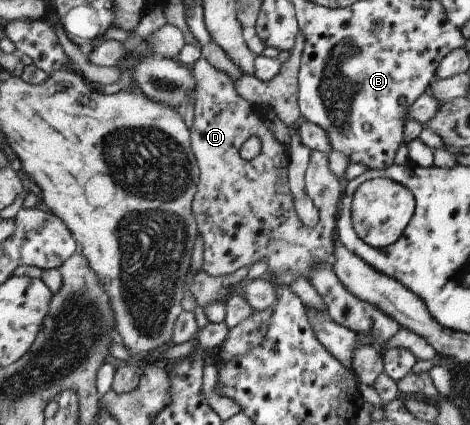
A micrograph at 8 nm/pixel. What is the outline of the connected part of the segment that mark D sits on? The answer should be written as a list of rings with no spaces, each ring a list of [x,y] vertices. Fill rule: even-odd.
[[[203,57],[195,60],[192,68],[193,79],[195,79],[195,97],[193,103],[193,123],[191,123],[191,127],[189,127],[188,132],[190,139],[190,148],[195,156],[198,174],[197,174],[197,185],[195,190],[194,199],[191,200],[191,211],[193,211],[193,215],[196,221],[197,233],[199,233],[199,237],[201,237],[201,241],[203,241],[203,258],[201,269],[210,275],[229,275],[234,271],[237,271],[239,268],[250,267],[253,265],[255,261],[259,261],[259,259],[265,259],[265,265],[267,265],[267,271],[262,275],[262,277],[271,282],[273,279],[273,275],[275,275],[275,283],[279,283],[279,285],[291,285],[297,277],[307,278],[307,275],[311,273],[311,269],[313,269],[313,265],[317,265],[317,263],[323,263],[323,261],[333,260],[333,241],[336,239],[336,227],[335,221],[337,221],[338,217],[338,206],[339,201],[341,199],[341,195],[343,192],[343,180],[337,179],[331,171],[329,171],[328,163],[328,154],[323,153],[323,151],[319,150],[311,150],[311,155],[309,155],[308,164],[306,167],[306,171],[304,173],[304,191],[307,198],[309,198],[313,202],[313,207],[318,211],[318,220],[314,227],[303,227],[301,223],[299,223],[299,219],[297,219],[297,215],[295,215],[295,210],[293,207],[293,197],[291,197],[291,193],[288,190],[288,181],[287,181],[287,165],[289,163],[288,158],[288,150],[287,148],[282,148],[275,141],[275,137],[273,137],[273,133],[271,133],[271,129],[269,127],[265,127],[263,125],[263,121],[261,121],[261,117],[256,110],[256,108],[251,107],[250,103],[247,103],[245,99],[241,99],[237,92],[235,91],[234,85],[231,84],[229,80],[229,76],[221,70],[215,69],[211,66]],[[255,137],[260,141],[260,151],[258,155],[253,157],[250,160],[243,160],[239,157],[239,147],[249,138]]]

